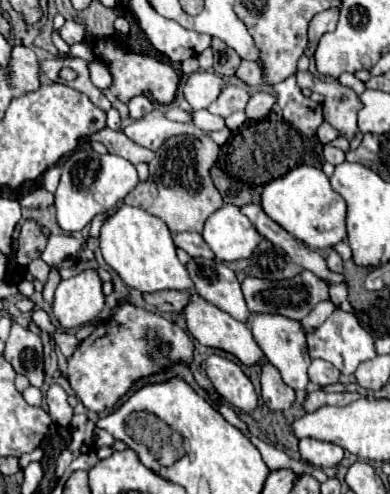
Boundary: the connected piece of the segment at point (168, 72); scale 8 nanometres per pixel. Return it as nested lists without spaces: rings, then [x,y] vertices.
[[[100,38],[100,60],[112,76],[110,92],[118,100],[128,102],[132,96],[146,94],[146,92],[150,92],[154,96],[154,100],[158,100],[160,104],[170,104],[174,100],[174,94],[178,90],[178,74],[172,70],[172,66],[160,64],[160,60],[156,60],[152,56],[130,52],[112,38]]]

